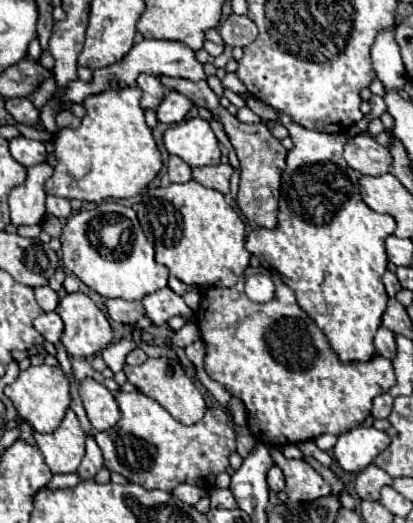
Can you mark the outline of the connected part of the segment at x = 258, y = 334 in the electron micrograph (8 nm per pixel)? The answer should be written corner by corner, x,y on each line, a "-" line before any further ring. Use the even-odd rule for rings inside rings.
249,266
249,268
245,270
245,274
241,276
241,280
235,284
235,288
219,288
219,286
215,286
215,288
203,290
203,300
201,300
201,306
199,306
199,310
197,310
197,326
199,326
201,338
203,338
205,346
207,346
205,372
209,374
209,378
213,378
213,380
217,380
219,384
223,384
225,388
229,388
235,398
243,400
243,404
245,404
245,408
247,408
247,424
249,424
251,434
257,438
257,442
263,442
263,444
267,444
267,446
299,444
299,442
315,440
317,436
325,434
325,432
335,434
335,436
341,436
343,432
349,432
351,428
359,426
359,424
371,414
371,402
373,402
373,398
375,398
377,394
389,392
389,388
395,384
393,364
391,364
391,360
387,360
387,358
383,358
383,356
375,356
373,360
369,360
369,362
365,362
365,364
357,364
357,362
355,362
355,364
343,364
343,362
339,362
337,356
333,354
333,350
329,348
323,332
321,332
321,330
317,328
317,324
299,308
293,290
291,290
287,284
283,284
283,280
281,280
281,276
279,276
277,272
271,272
271,270
263,268
263,266
261,266
261,268
251,268
251,266
-
259,272
265,274
265,276
269,276
269,278
273,280
273,284
275,284
275,298
273,298
271,302
265,302
265,304
253,302
253,300
249,300
247,294
245,294
245,278
251,276
251,274
259,274

